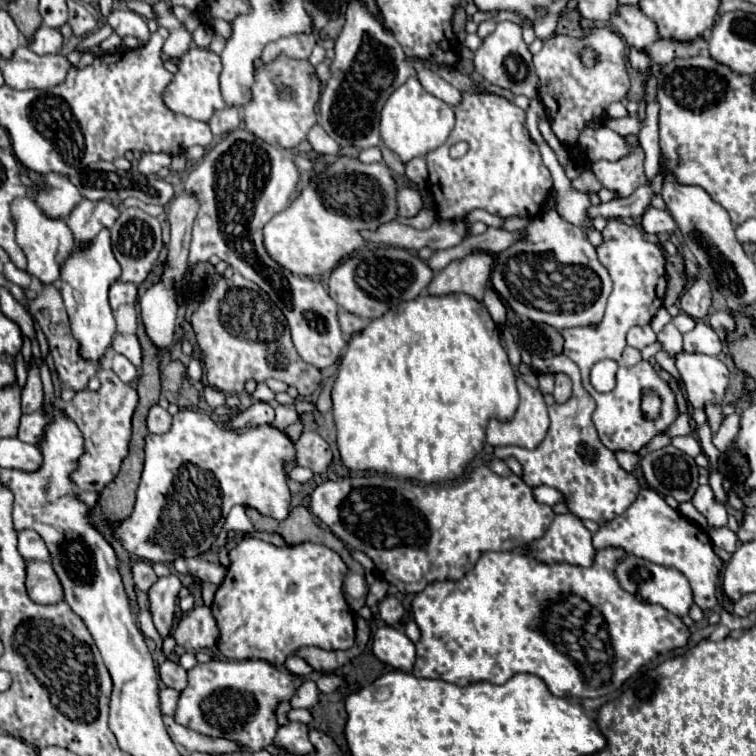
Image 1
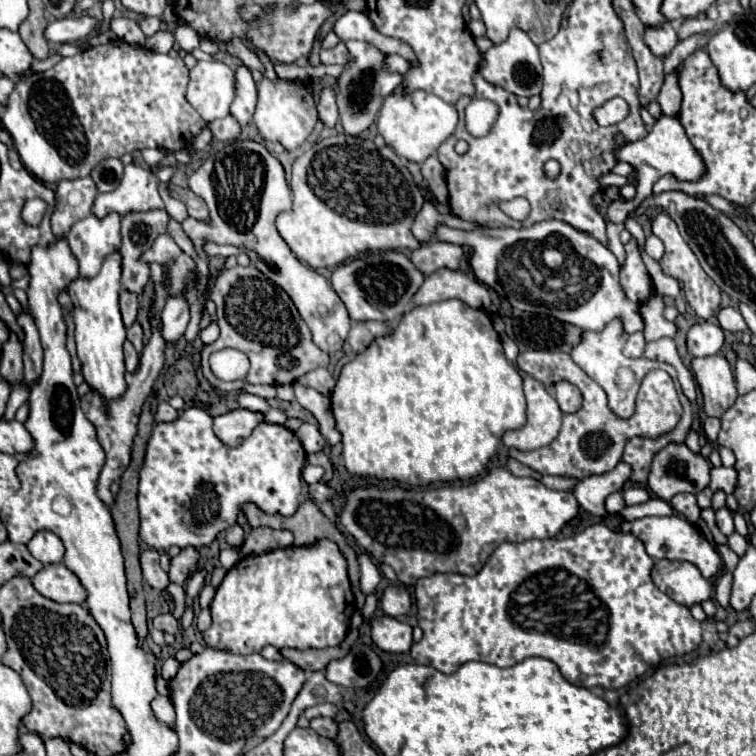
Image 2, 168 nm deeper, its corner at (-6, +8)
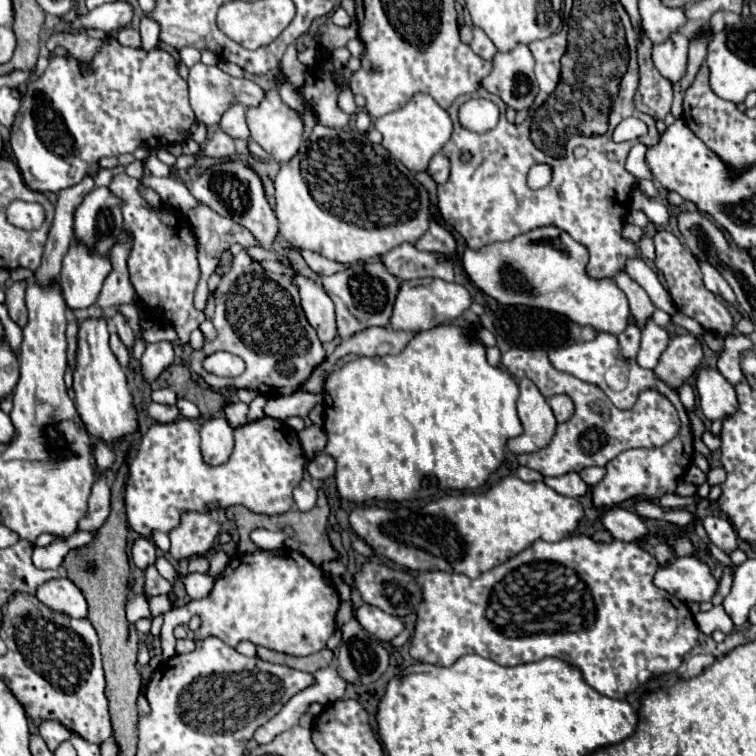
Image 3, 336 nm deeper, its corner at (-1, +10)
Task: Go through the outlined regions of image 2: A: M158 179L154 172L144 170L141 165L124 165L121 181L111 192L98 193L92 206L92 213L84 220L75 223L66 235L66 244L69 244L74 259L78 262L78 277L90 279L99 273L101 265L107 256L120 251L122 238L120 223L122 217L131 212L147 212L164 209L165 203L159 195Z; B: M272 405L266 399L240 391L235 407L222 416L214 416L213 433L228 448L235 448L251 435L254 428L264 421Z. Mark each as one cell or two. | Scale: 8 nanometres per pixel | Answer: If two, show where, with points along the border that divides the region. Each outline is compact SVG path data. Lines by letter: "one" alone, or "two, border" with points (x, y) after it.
A: two, border (91, 213), (98, 218), (103, 218), (112, 212), (117, 213), (121, 217)
B: two, border (236, 406), (251, 411), (258, 411), (263, 415)

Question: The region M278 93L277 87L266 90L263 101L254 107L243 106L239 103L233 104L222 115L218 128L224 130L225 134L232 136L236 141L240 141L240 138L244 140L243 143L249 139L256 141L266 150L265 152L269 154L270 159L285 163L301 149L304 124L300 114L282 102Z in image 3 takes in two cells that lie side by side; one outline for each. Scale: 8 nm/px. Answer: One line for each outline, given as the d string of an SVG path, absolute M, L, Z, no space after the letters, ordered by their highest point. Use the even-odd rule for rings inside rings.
M277 87L266 90L263 101L260 101L258 106L247 107L246 120L250 132L249 139L256 141L257 144L264 148L270 159L285 163L291 160L301 149L304 124L300 114L290 108L288 104L282 102L282 98L278 93Z
M239 103L233 104L222 115L218 128L224 130L225 134L232 136L236 141L240 141L240 138L242 138L243 143L246 143L250 137L246 112L247 106Z

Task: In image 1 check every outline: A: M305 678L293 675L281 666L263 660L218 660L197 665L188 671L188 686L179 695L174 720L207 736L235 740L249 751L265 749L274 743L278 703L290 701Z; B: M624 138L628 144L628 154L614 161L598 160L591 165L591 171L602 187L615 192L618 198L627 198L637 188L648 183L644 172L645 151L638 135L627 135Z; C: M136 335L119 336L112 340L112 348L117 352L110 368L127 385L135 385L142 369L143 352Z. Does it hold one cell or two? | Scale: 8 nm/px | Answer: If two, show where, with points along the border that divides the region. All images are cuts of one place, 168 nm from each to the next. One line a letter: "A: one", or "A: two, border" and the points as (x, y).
A: one
B: one
C: two, border (116, 354), (124, 355), (140, 370)

